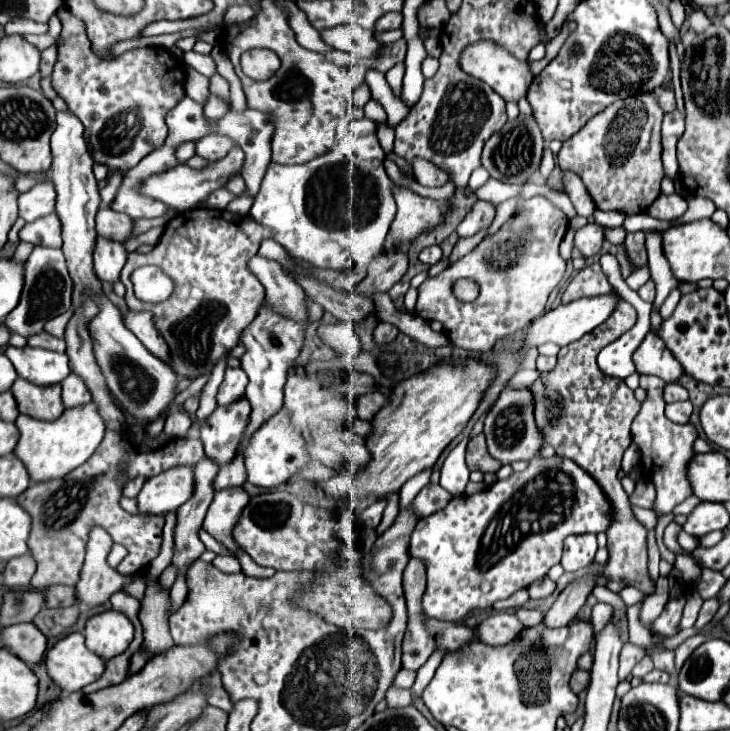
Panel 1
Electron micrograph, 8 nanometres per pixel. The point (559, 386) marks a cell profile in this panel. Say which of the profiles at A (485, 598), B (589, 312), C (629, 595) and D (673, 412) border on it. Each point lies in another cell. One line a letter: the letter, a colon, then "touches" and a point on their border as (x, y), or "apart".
A: touches (593, 481)
B: touches (593, 328)
C: touches (636, 588)
D: apart

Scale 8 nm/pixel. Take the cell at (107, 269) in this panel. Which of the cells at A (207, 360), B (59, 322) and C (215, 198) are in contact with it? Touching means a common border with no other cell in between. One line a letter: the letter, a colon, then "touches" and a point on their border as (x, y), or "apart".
A: touches (124, 265)
B: apart
C: apart

